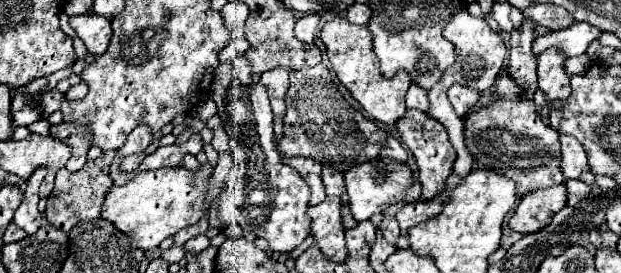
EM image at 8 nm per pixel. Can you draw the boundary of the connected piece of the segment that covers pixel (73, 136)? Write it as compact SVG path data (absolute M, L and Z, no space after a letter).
M60 121L56 125L50 127L50 133L56 137L56 139L62 139L66 141L68 145L72 145L72 157L68 159L66 163L66 169L68 171L78 171L84 167L86 163L86 155L92 147L90 143L90 129L88 125L84 123L78 123L78 121Z

